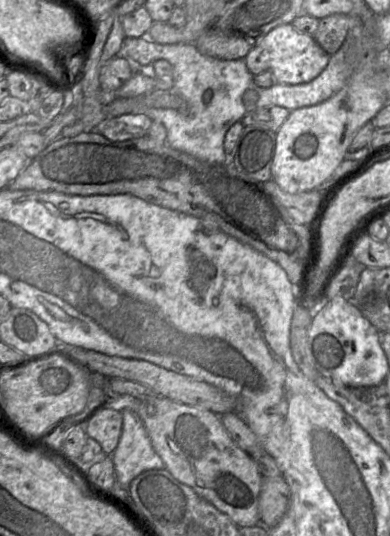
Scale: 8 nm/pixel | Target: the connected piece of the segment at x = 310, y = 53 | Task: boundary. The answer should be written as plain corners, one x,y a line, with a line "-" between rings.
292,23
279,25
270,30
244,57
253,75
270,72
277,83
301,84
312,81
327,66
330,55
315,41
313,36
299,32

